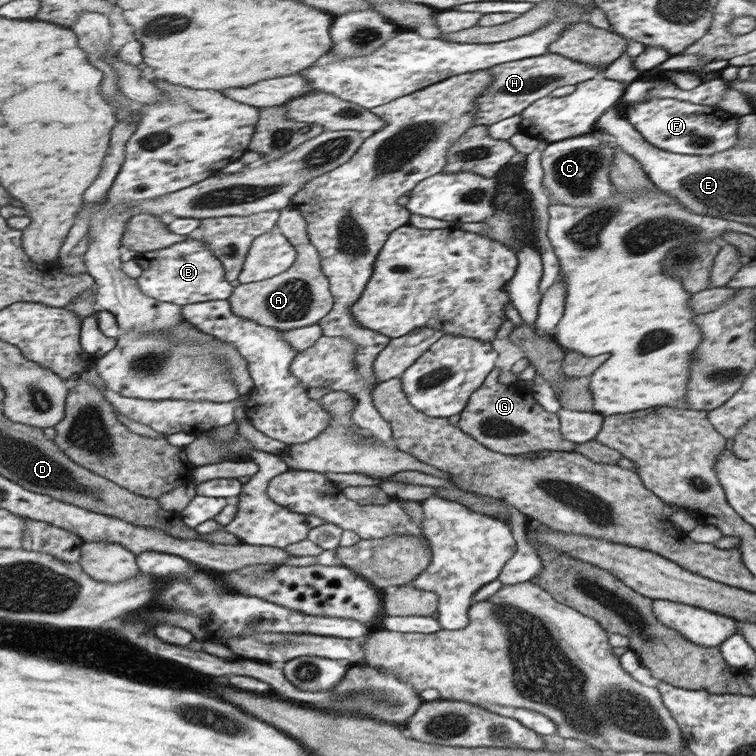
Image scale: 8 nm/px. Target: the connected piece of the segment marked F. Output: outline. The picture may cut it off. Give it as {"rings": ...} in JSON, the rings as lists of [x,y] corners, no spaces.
{"rings":[[[636,79],[626,86],[622,94],[622,109],[625,119],[646,141],[666,152],[685,155],[713,155],[730,149],[741,138],[742,116],[717,107],[707,107],[703,102],[678,100],[674,97],[648,97],[654,82]]]}

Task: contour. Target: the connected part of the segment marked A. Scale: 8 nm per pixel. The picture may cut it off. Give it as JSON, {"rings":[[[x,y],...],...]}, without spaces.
{"rings":[[[293,207],[281,212],[279,227],[293,241],[299,252],[297,263],[284,274],[262,282],[238,285],[229,298],[238,316],[260,322],[263,326],[284,331],[315,326],[333,310],[334,297],[329,277],[323,271],[322,254],[309,234],[309,223],[303,213]]]}

